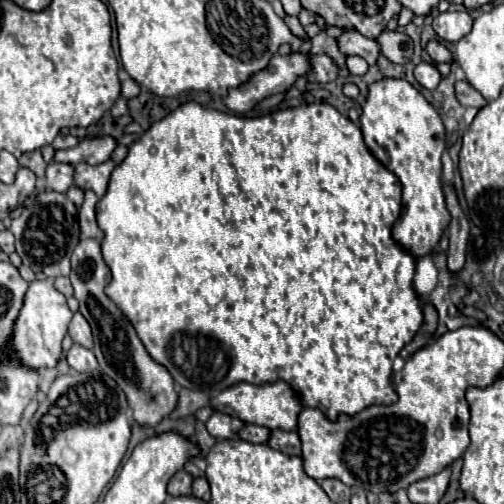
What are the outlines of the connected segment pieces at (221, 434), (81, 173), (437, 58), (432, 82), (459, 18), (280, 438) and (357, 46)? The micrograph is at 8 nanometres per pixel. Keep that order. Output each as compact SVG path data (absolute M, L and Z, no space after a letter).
M213 413L207 421L207 431L215 437L215 439L233 439L237 437L237 433L241 431L245 423L237 417L225 415L225 413Z
M105 161L101 165L79 163L79 165L75 165L75 185L83 191L91 189L93 193L97 193L97 197L103 197L113 169L115 169L113 161Z
M429 41L429 43L427 43L427 55L429 55L435 63L453 63L451 51L449 51L441 41Z
M421 61L421 63L415 67L413 75L415 75L417 83L419 83L421 87L425 87L427 91L437 89L437 85L439 85L439 81L441 81L439 71L437 71L431 63L427 63L427 61Z
M445 11L433 19L433 29L437 37L449 43L457 43L463 35L467 35L471 31L471 25L473 19L467 11Z
M281 429L271 431L269 445L285 455L297 455L297 457L301 455L301 439L295 431L281 431Z
M347 31L343 33L339 39L339 49L341 53L345 55L359 55L363 57L369 65L375 65L377 63L377 57L379 57L379 45L375 39L369 39L357 31Z

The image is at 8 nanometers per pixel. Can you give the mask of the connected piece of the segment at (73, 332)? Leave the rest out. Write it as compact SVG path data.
M75 313L71 323L69 323L69 335L73 339L73 343L85 347L85 349L91 349L93 347L93 337L91 337L91 327L89 323L85 321L85 317L81 313Z

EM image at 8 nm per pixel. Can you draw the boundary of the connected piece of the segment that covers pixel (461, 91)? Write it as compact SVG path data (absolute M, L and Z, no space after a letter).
M457 81L455 83L455 95L457 95L457 101L463 105L463 107L477 107L481 109L487 101L483 99L481 93L477 93L467 81Z

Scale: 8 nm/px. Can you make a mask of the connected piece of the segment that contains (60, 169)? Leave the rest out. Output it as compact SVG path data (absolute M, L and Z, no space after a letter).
M51 161L47 165L47 187L59 193L65 193L73 185L73 165Z

